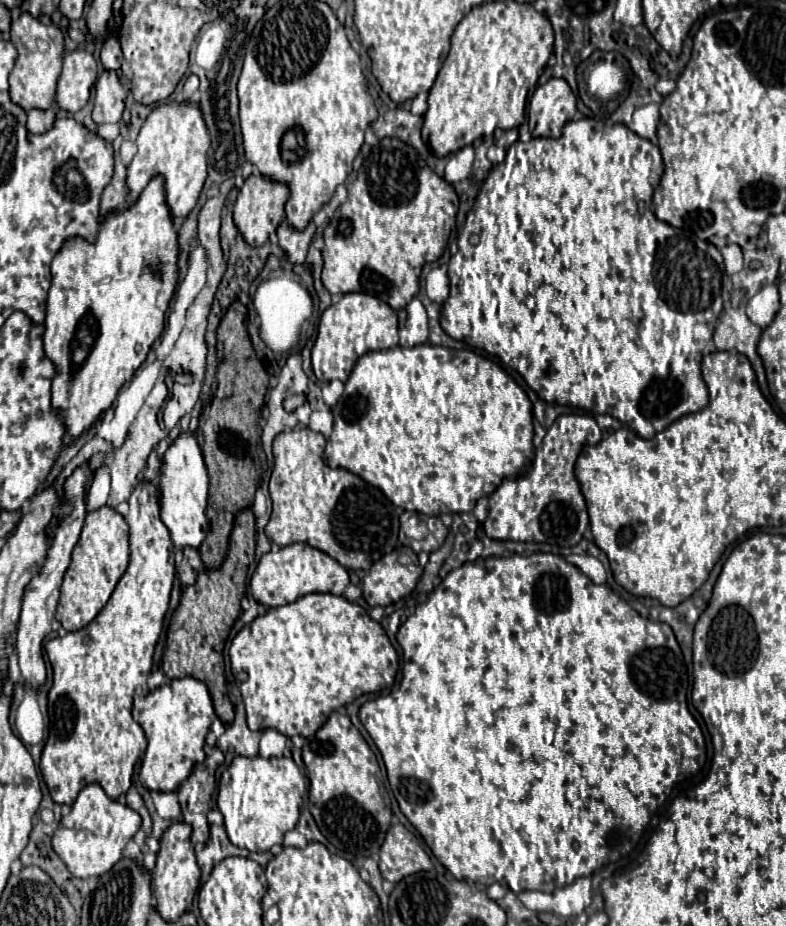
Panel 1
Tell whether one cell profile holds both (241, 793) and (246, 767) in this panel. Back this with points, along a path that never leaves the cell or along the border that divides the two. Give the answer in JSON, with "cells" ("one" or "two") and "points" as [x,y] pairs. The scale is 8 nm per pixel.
{"cells":"one","points":[[239,782]]}

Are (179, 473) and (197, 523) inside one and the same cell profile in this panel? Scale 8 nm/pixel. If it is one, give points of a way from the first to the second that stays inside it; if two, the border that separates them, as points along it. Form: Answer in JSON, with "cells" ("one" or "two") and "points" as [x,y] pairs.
{"cells":"one","points":[[184,500]]}

